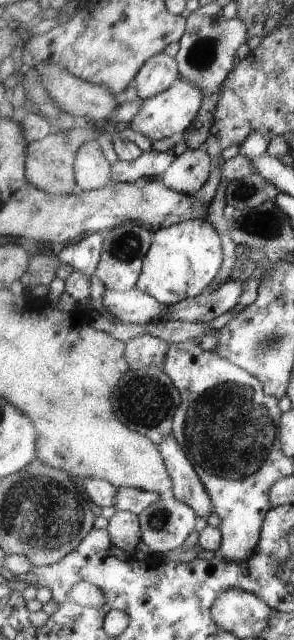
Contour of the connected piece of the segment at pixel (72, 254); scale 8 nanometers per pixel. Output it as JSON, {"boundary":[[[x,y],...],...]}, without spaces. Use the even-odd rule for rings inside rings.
{"boundary":[[[103,231],[87,235],[77,242],[60,247],[56,251],[62,264],[69,264],[74,270],[90,278],[94,276],[101,261],[106,233]]]}

